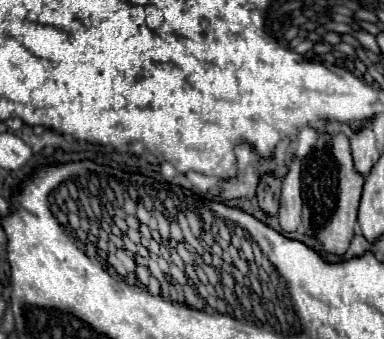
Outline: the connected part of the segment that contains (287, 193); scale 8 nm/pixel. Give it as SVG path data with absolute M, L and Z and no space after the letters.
M294 156L288 174L282 180L282 198L280 198L280 226L284 232L294 232L300 226L302 214L302 196L300 196L300 158Z

